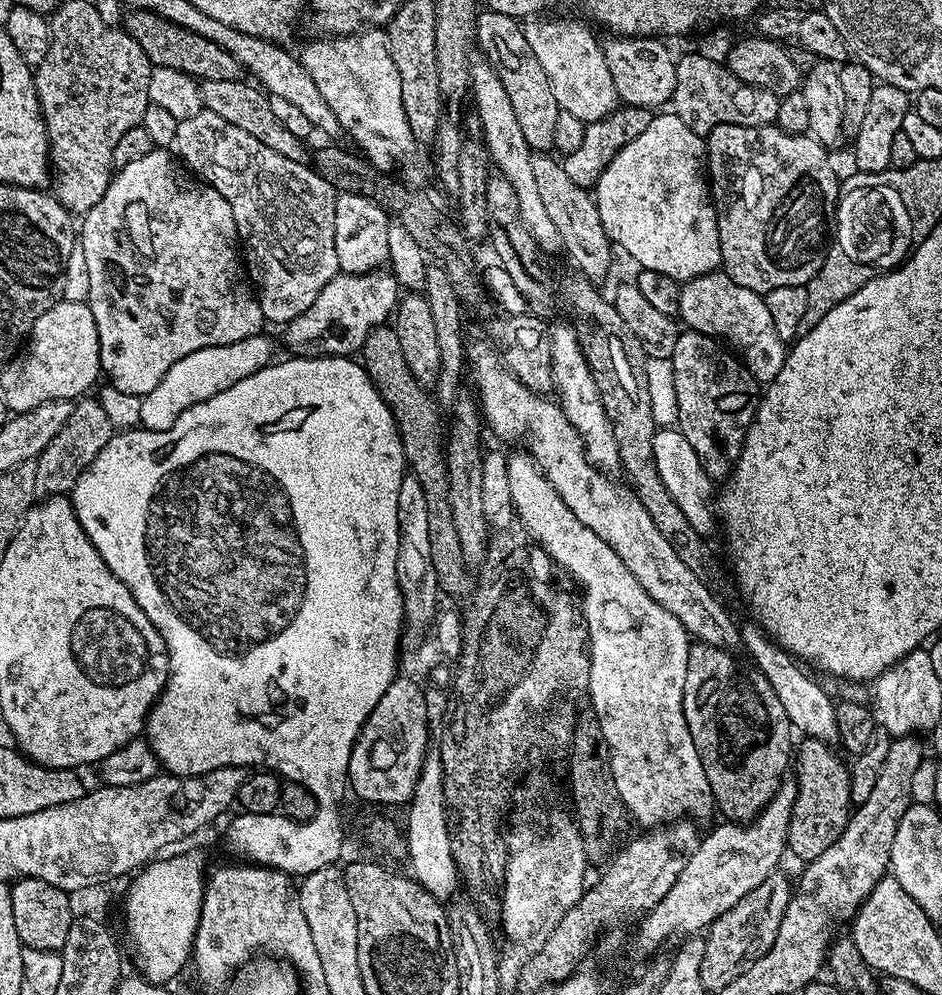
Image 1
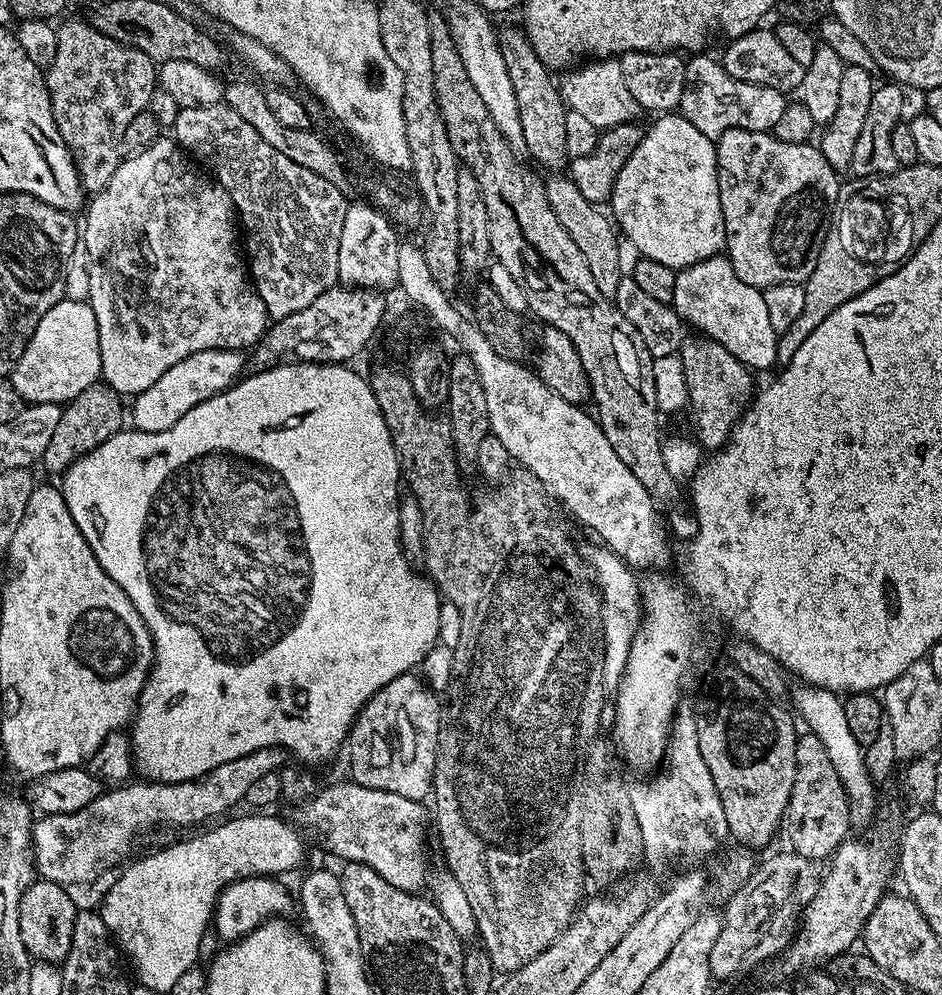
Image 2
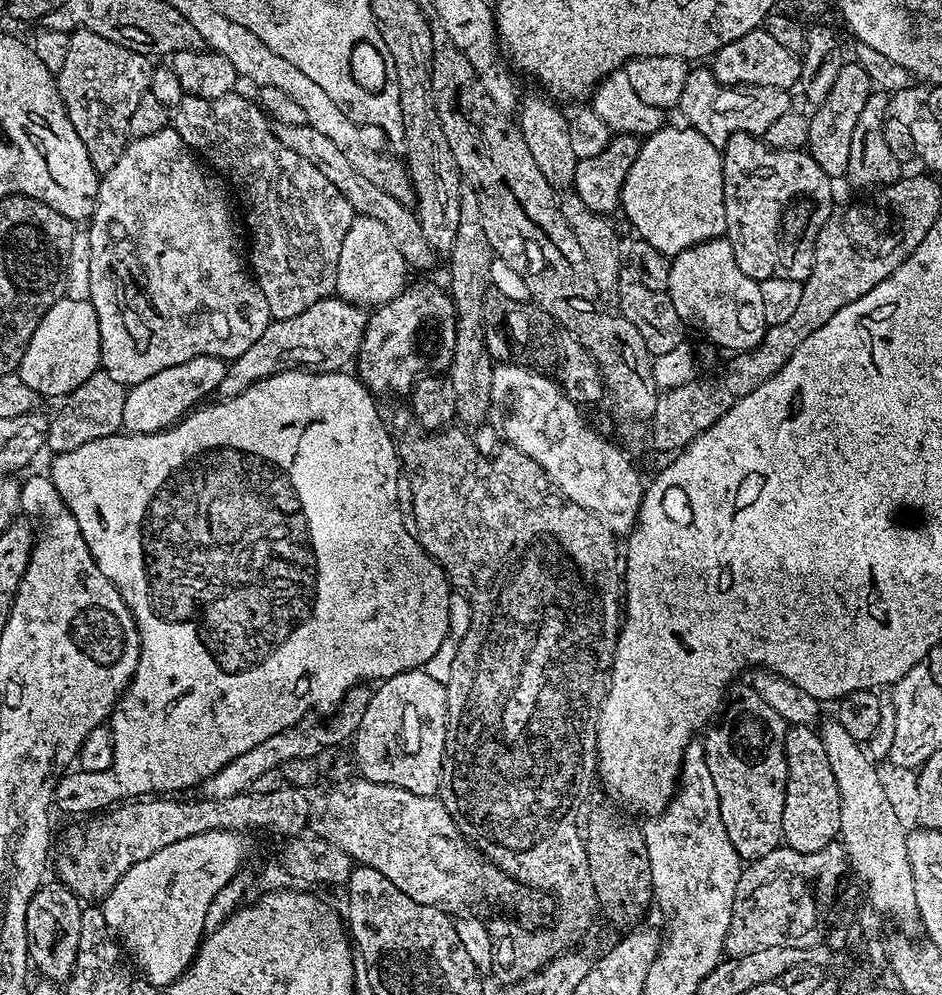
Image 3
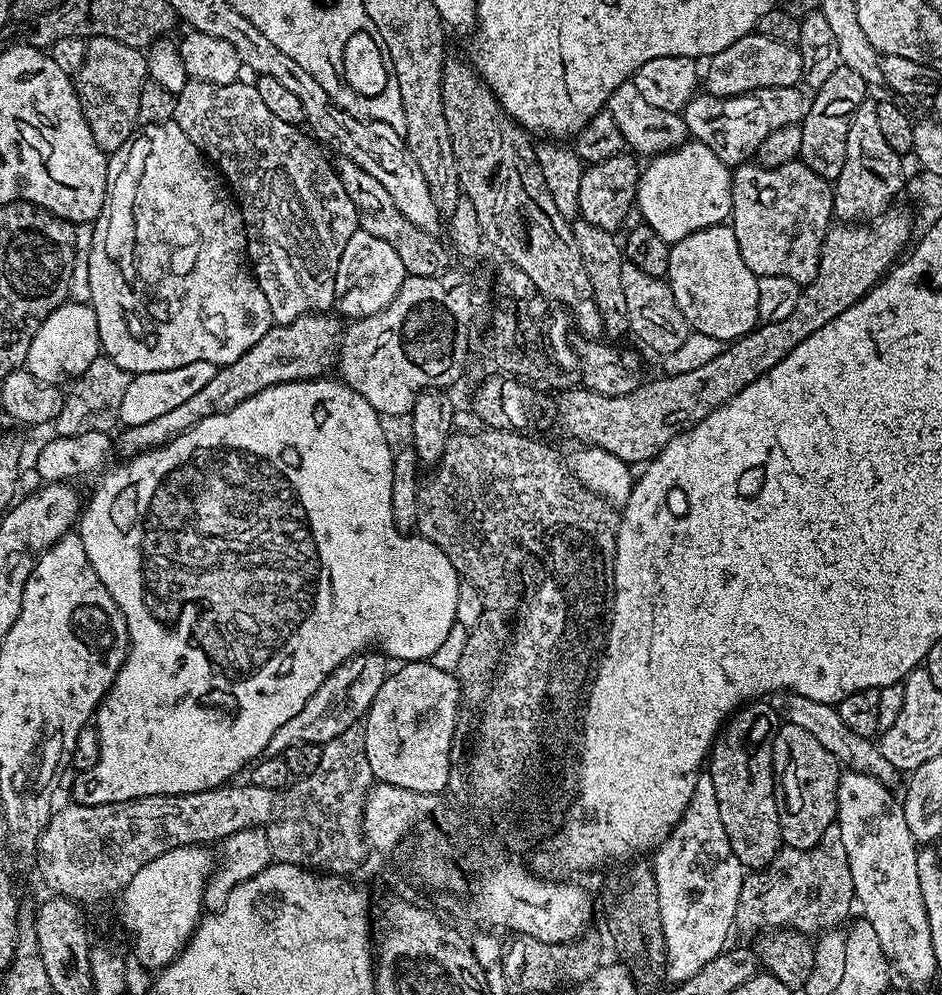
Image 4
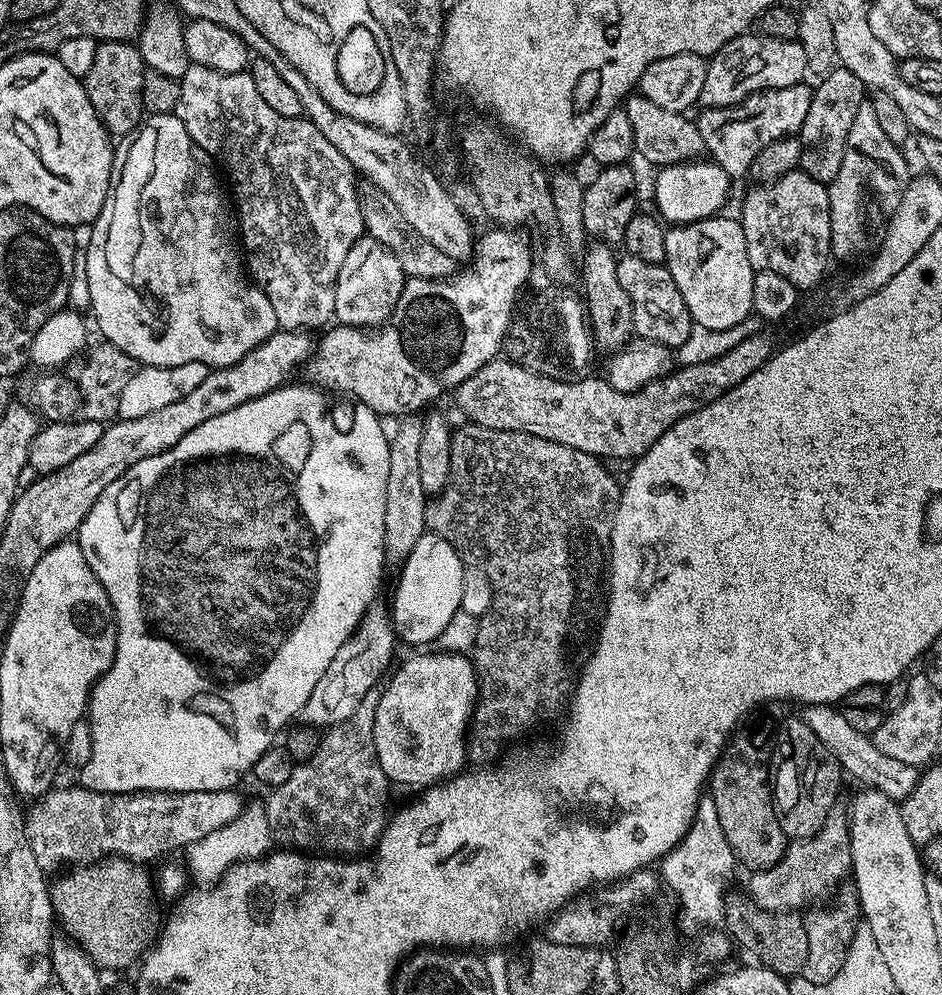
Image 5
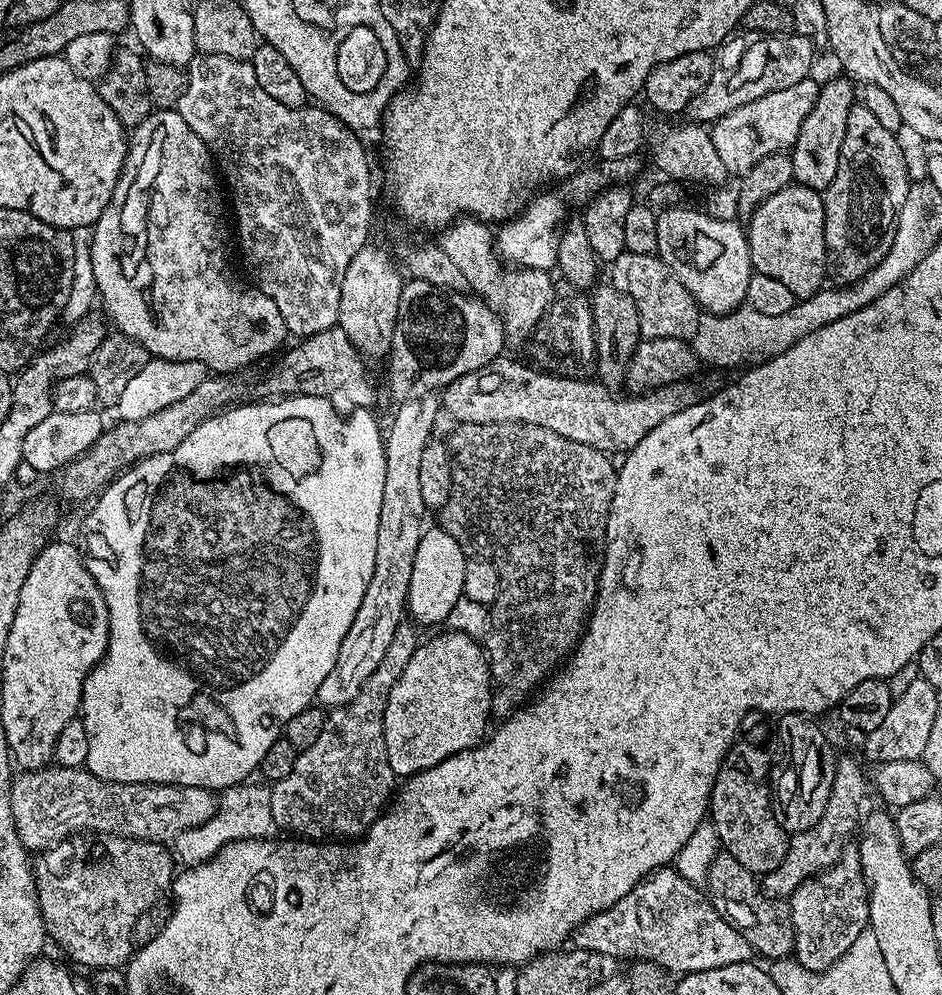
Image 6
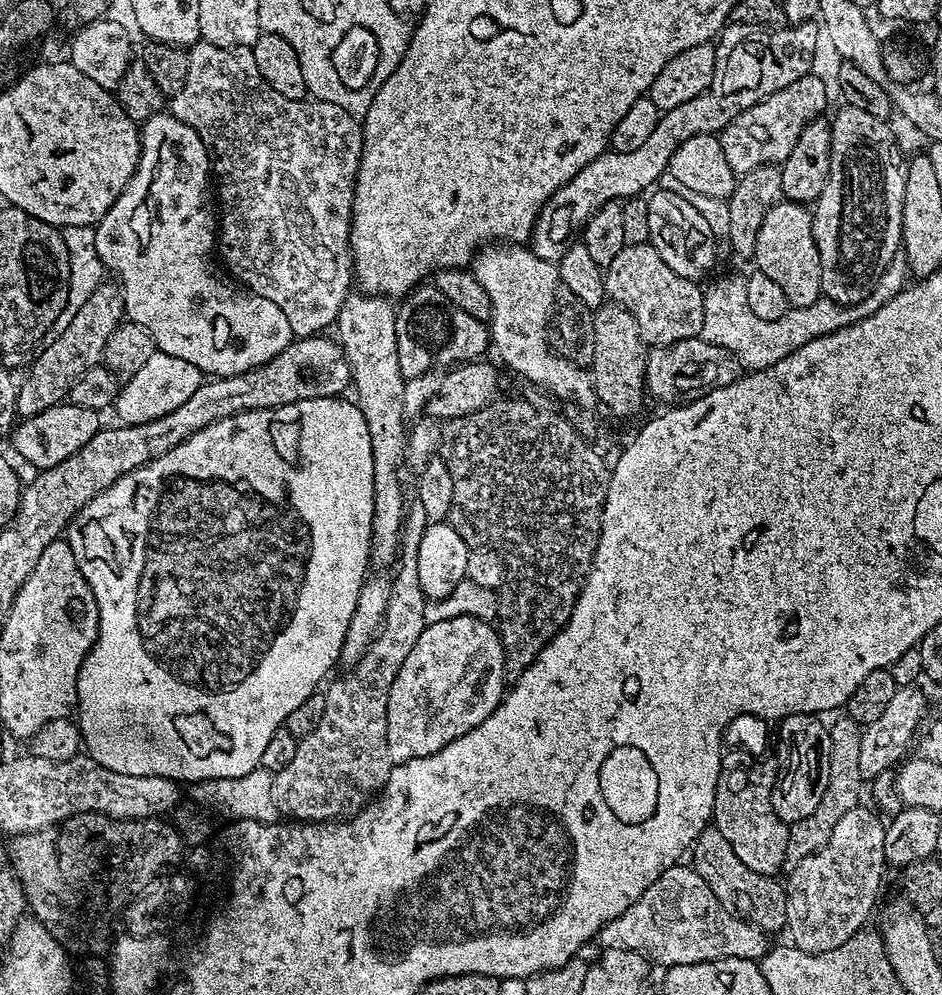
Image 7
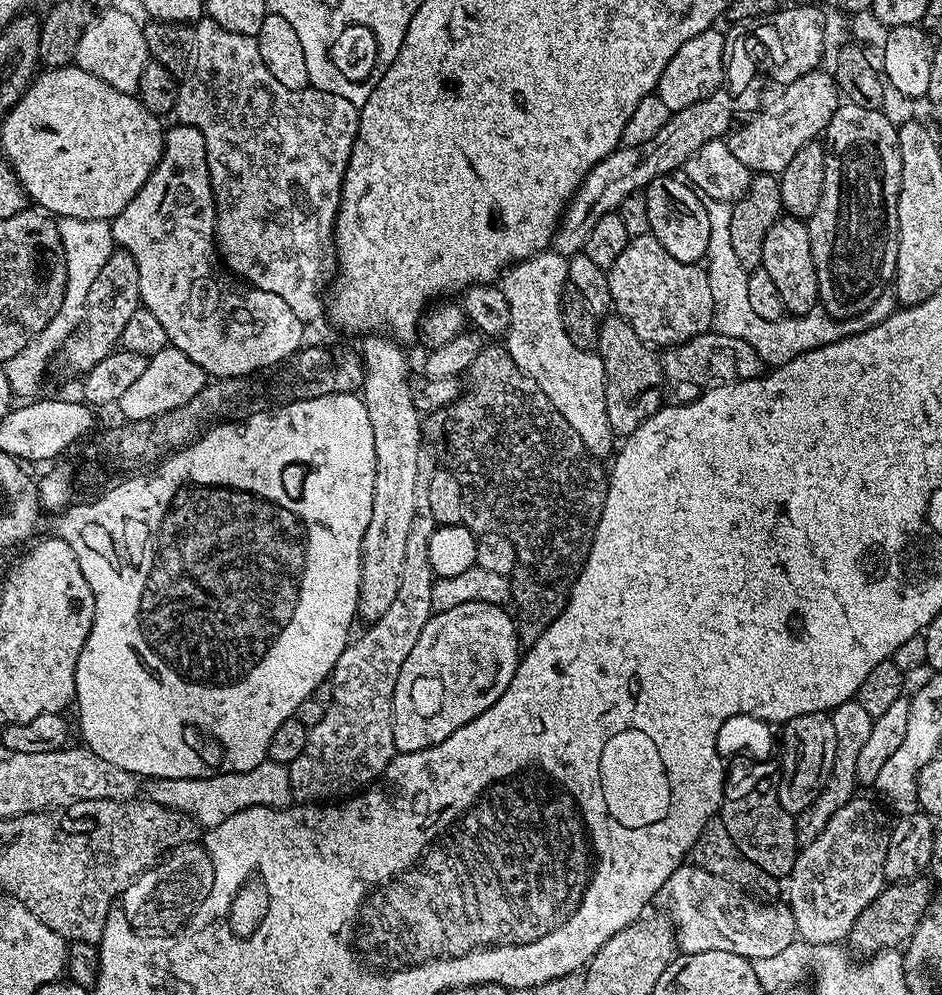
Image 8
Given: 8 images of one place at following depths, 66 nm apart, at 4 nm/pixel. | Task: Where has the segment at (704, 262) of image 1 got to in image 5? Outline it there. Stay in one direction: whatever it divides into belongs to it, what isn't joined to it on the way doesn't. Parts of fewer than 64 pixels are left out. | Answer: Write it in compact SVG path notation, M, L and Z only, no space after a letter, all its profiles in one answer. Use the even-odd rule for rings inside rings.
M697 158L695 160L689 160L687 164L670 164L661 167L657 172L660 173L656 176L657 210L655 209L655 211L658 213L659 219L667 222L669 225L693 224L699 220L710 220L723 209L720 207L728 200L730 177L726 174L726 170L722 170L722 166L713 164L711 159Z

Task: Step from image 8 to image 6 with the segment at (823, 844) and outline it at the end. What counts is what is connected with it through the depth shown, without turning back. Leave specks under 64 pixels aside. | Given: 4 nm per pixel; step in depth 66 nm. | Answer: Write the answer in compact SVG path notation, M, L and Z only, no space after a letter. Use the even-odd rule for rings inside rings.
M852 850L845 851L826 871L799 884L792 891L790 903L796 935L794 959L812 972L822 972L842 958L842 954L854 946L858 934L869 927L868 883L859 855Z

